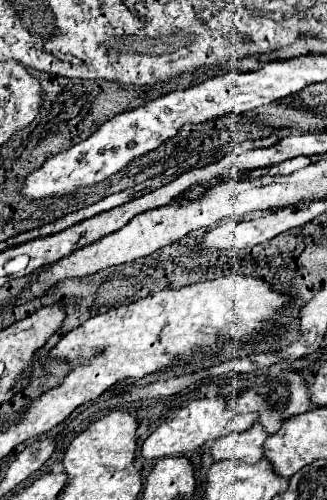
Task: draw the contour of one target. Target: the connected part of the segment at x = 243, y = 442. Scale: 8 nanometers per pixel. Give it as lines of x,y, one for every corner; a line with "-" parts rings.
254,423
248,431
216,439
212,443
212,459
214,461
232,459
236,463
256,463
262,459
264,441
266,441
266,431
262,431
262,425

